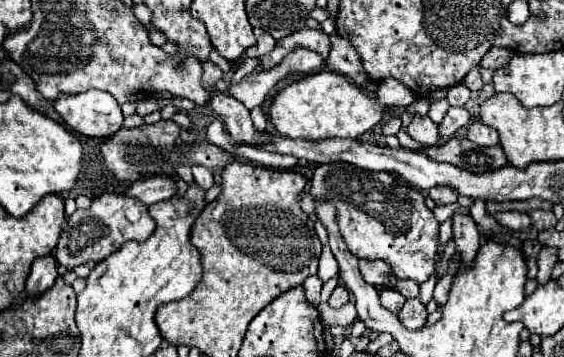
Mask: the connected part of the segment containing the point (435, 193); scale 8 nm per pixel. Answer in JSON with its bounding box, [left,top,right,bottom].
[430,185,458,205]

